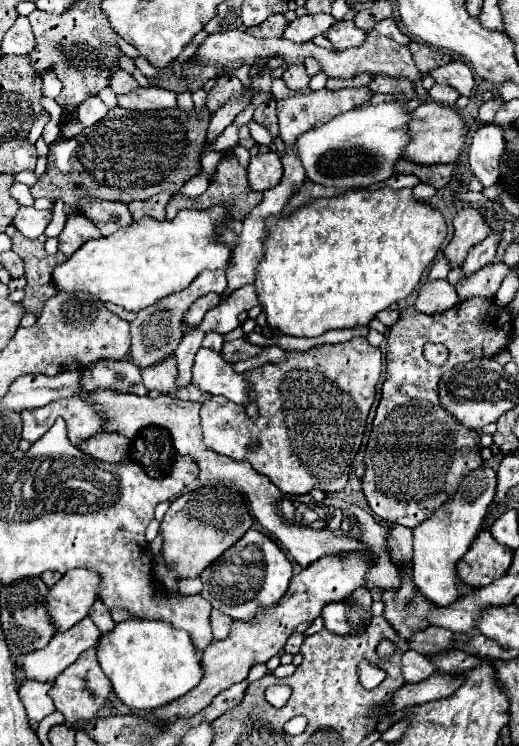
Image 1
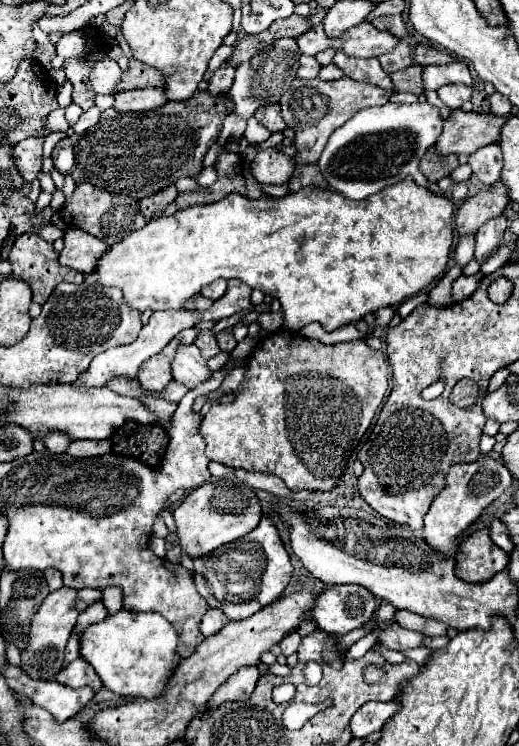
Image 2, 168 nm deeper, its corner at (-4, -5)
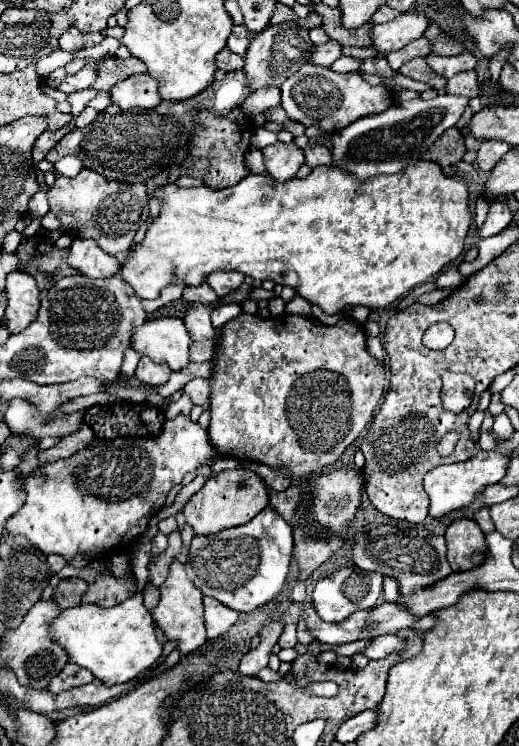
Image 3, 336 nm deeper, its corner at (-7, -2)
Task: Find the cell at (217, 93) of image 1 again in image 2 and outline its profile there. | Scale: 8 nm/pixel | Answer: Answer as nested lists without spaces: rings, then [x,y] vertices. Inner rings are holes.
[[[222,64],[214,76],[210,78],[210,84],[208,84],[208,92],[212,96],[222,96],[222,94],[228,94],[228,90],[232,88],[234,84],[234,68],[228,66],[228,64]]]

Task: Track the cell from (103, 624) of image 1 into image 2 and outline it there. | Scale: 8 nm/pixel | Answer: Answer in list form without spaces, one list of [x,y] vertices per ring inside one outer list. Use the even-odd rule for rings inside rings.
[[[86,588],[86,590],[78,590],[78,602],[76,602],[76,606],[78,606],[78,610],[84,610],[84,608],[88,608],[88,606],[100,602],[100,600],[102,600],[102,592]]]

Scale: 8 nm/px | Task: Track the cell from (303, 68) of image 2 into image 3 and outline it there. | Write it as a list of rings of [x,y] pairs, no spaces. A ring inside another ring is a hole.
[[[329,39],[327,43],[323,45],[317,45],[313,55],[311,55],[311,63],[313,65],[323,65],[323,67],[329,67],[335,59],[339,59],[341,55],[341,45],[333,39]]]

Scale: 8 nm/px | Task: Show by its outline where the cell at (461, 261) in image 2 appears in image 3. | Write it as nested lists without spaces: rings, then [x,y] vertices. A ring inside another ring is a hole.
[[[481,195],[481,197],[477,199],[477,207],[475,207],[475,225],[477,225],[477,227],[481,227],[481,223],[485,221],[487,211],[489,211],[489,199]]]

